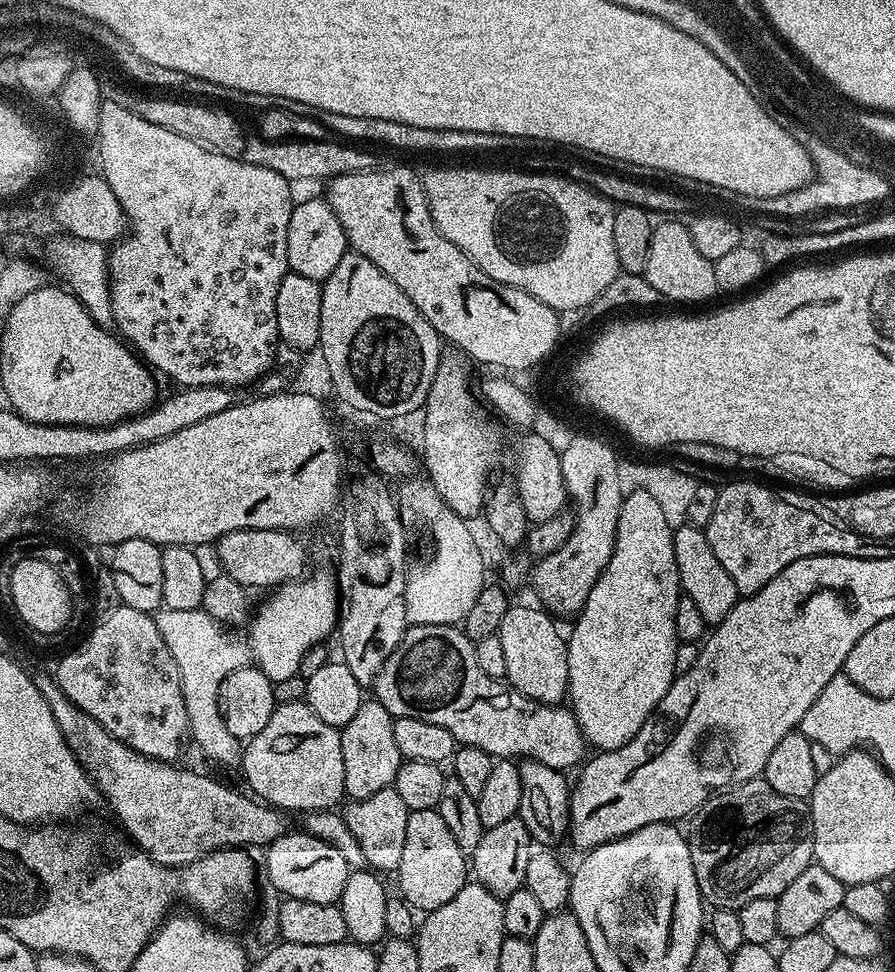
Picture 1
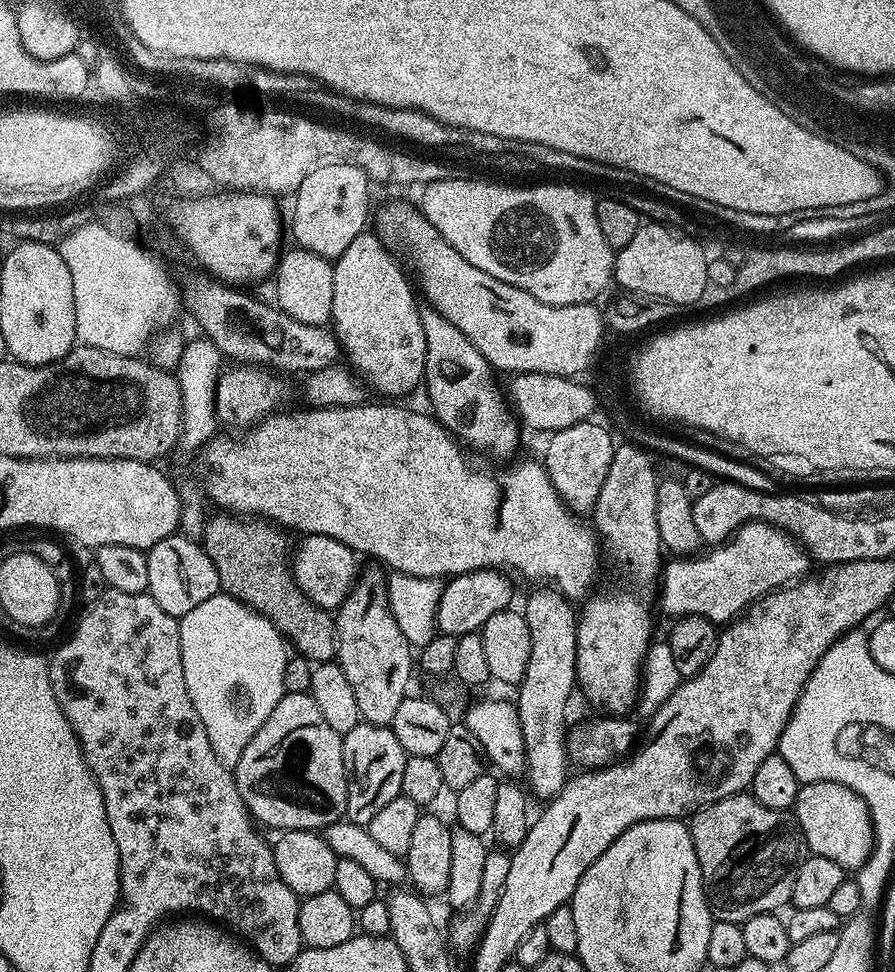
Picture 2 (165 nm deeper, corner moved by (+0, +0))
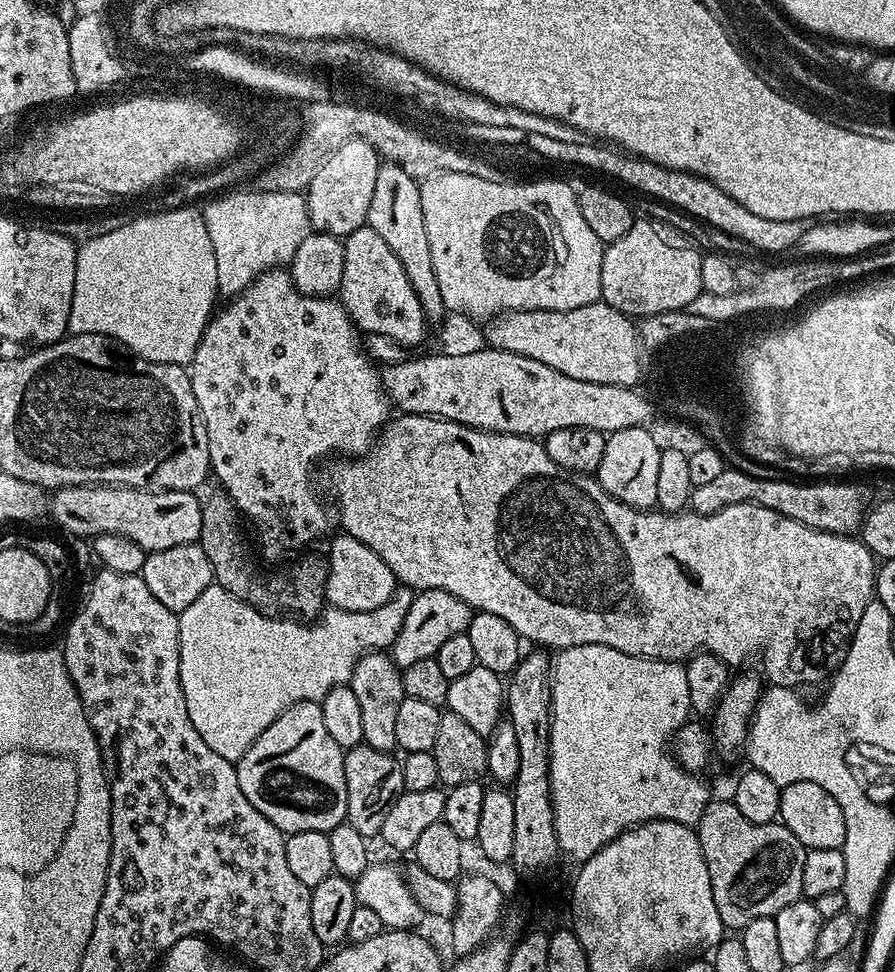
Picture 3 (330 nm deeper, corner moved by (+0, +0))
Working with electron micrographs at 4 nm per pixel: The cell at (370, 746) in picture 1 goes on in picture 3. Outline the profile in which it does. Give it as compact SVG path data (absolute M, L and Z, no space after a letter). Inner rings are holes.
M359 744L353 748L347 749L344 754L344 769L346 770L346 798L348 799L348 818L347 823L354 826L354 830L358 830L358 834L362 834L366 838L379 837L382 830L382 822L386 819L388 807L399 798L401 792L404 791L404 783L402 782L402 763L391 752L383 752L382 750L374 750L369 744Z

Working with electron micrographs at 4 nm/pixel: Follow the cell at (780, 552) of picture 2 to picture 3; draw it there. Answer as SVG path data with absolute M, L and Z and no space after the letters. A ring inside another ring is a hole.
M400 414L397 417L397 420L395 417L391 422L384 425L372 447L363 456L359 458L344 458L339 461L341 464L333 466L332 492L336 495L337 506L340 507L340 524L344 527L341 529L347 535L358 538L358 542L362 542L362 546L370 546L370 550L374 550L374 554L378 554L378 558L382 558L382 562L386 562L386 566L390 566L390 570L396 575L397 581L401 585L407 586L412 590L423 590L425 588L446 590L458 598L462 598L462 602L466 602L474 610L498 614L498 618L506 618L506 622L510 622L510 626L514 626L514 630L521 638L525 641L533 640L536 643L533 645L539 646L541 649L553 650L552 648L556 648L555 650L563 650L570 646L601 644L602 646L610 646L614 650L622 650L622 654L645 656L651 660L678 660L681 662L687 661L688 657L696 655L697 652L705 651L714 654L718 658L722 658L722 662L729 666L744 664L747 660L760 656L761 662L764 663L764 672L762 671L763 679L769 685L777 688L792 689L795 683L804 684L814 672L814 668L811 668L808 664L796 664L796 651L799 648L804 652L814 651L816 648L815 640L822 639L827 632L837 632L838 635L844 636L843 638L851 637L852 632L858 626L858 618L862 618L862 613L866 611L866 606L876 595L878 560L877 557L872 555L871 550L864 545L863 539L814 530L802 522L794 522L794 518L786 518L786 514L778 514L766 506L758 506L757 504L726 506L714 514L706 514L705 516L699 516L699 514L691 510L669 514L659 510L645 511L643 508L631 508L622 503L618 498L614 498L609 492L605 492L595 475L573 474L567 472L562 466L555 464L539 439L530 436L511 436L505 432L484 432L481 428L468 428L465 424L441 420L438 416L409 416L407 414Z

